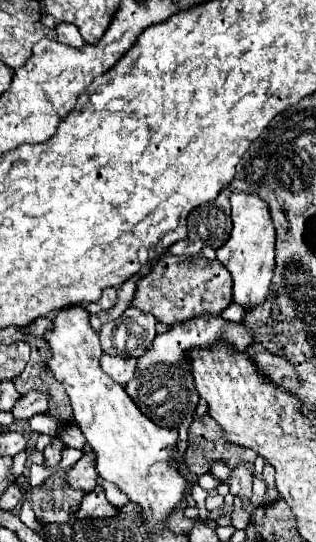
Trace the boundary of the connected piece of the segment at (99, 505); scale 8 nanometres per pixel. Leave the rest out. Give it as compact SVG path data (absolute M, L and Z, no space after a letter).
M95 488L97 492L91 492L91 494L85 494L83 496L83 502L81 502L81 508L77 510L75 518L109 518L109 516L115 516L119 512L117 506L113 506L107 498L105 498L105 492L103 488Z

